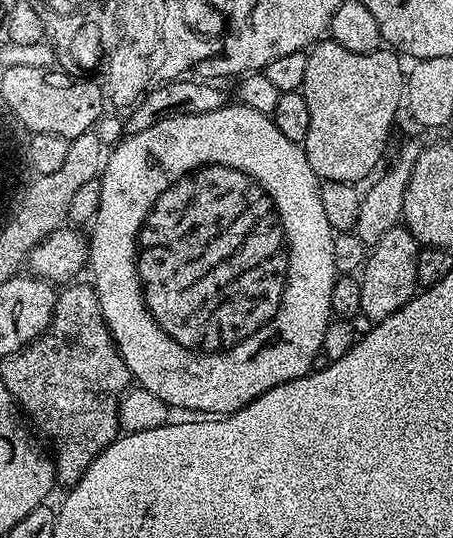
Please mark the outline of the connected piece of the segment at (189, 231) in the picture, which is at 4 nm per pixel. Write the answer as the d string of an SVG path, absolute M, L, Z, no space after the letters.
M238 101L232 102L221 109L213 109L213 113L193 113L192 115L176 113L168 115L167 118L157 121L157 125L149 125L149 129L141 129L141 133L133 133L123 137L123 140L112 151L110 148L109 154L106 156L101 168L99 208L89 227L89 230L91 230L91 235L89 231L89 272L91 271L92 279L90 279L90 282L97 293L97 301L101 305L101 313L105 317L105 325L111 330L113 341L129 369L132 380L138 386L148 390L149 393L159 395L161 401L167 403L171 409L184 407L185 410L191 411L187 413L202 413L207 417L218 417L221 415L231 415L237 409L241 409L245 405L252 403L257 397L261 397L261 393L265 393L285 381L299 379L316 366L317 360L324 350L323 338L327 335L327 326L333 323L329 296L333 294L333 285L337 278L337 272L333 265L333 241L337 232L334 231L329 225L329 221L325 218L325 209L321 206L321 193L319 192L320 182L313 173L313 169L309 169L307 155L303 152L300 144L289 141L289 137L284 137L281 134L281 129L277 129L277 125L270 115L257 113L257 109L249 109Z

